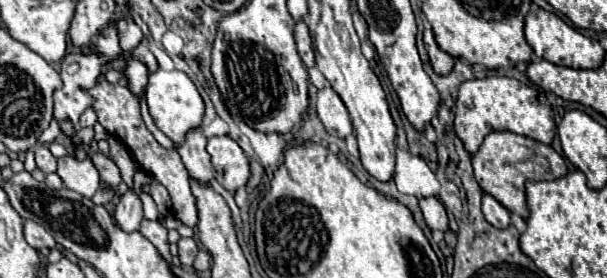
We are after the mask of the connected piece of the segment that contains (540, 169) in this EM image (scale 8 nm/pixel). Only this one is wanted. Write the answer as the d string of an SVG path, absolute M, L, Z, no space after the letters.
M508 131L486 135L478 153L474 153L472 157L472 165L474 177L482 187L482 191L498 199L510 213L516 213L522 219L528 219L526 189L524 189L526 181L556 181L568 173L564 159L550 145Z

